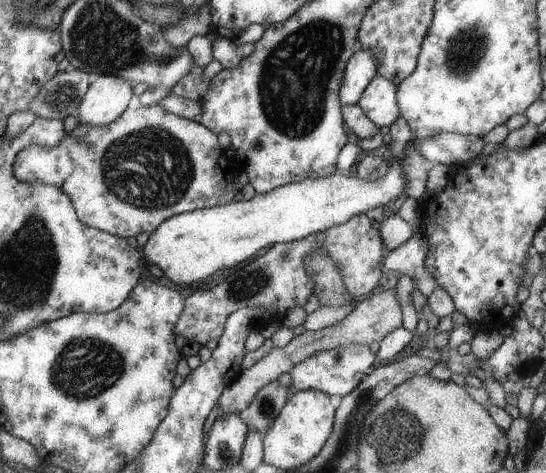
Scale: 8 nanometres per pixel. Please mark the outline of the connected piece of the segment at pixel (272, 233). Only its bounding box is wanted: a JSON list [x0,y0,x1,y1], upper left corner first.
[143,161,407,286]

